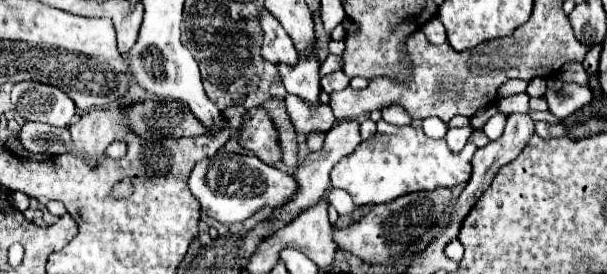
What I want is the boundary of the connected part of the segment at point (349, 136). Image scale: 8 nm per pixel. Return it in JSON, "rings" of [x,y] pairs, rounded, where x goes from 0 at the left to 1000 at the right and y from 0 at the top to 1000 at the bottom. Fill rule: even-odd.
{"rings":[[[582,434],[558,442],[558,449],[535,493],[535,529],[532,529],[532,544],[529,544],[526,558],[512,558],[509,573],[502,573],[502,580],[489,602],[483,646],[486,646],[489,668],[493,668],[493,697],[489,697],[489,712],[486,712],[483,734],[476,734],[473,748],[466,748],[463,763],[453,770],[453,777],[460,785],[460,799],[466,807],[466,821],[473,821],[473,814],[489,785],[489,770],[506,763],[506,755],[519,748],[519,741],[529,726],[529,712],[532,712],[532,704],[542,690],[542,675],[545,675],[545,668],[542,668],[542,631],[545,631],[545,617],[549,617],[568,566],[575,566],[595,515],[598,515],[598,507],[595,507],[595,493],[591,493],[591,442],[582,442]]]}

